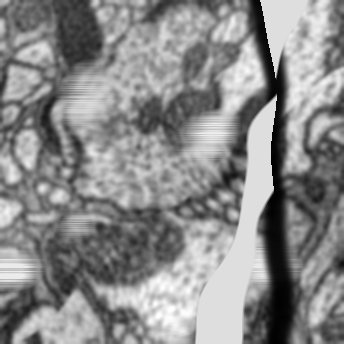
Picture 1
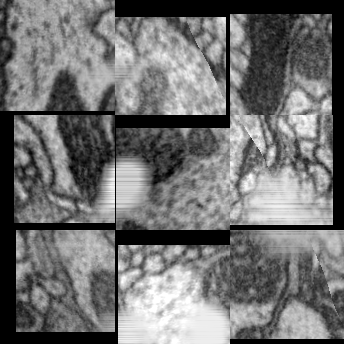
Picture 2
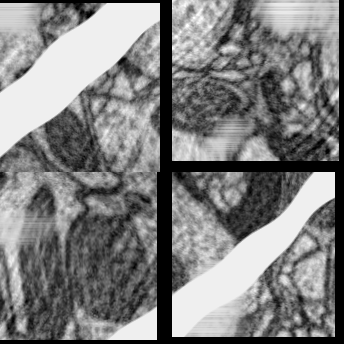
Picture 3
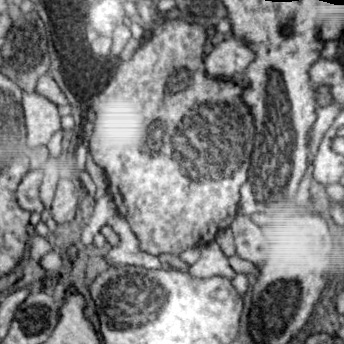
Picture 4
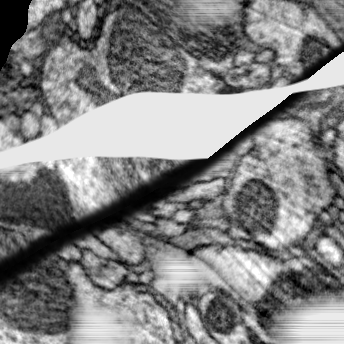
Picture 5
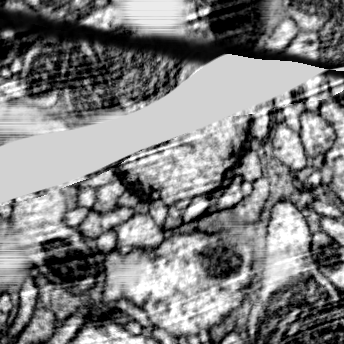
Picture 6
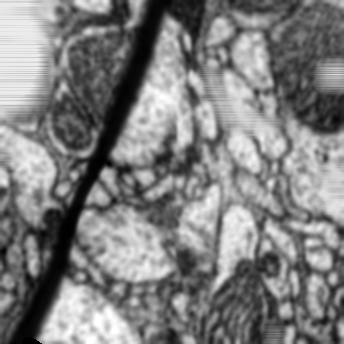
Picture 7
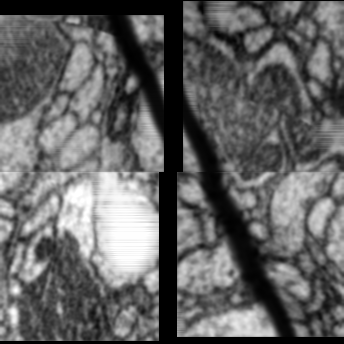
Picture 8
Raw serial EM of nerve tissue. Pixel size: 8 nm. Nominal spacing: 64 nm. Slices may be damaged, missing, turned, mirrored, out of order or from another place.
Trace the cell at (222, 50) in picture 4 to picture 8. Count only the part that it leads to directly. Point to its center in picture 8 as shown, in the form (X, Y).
(235, 22)

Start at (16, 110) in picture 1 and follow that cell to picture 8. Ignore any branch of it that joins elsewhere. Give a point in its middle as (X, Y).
(61, 101)

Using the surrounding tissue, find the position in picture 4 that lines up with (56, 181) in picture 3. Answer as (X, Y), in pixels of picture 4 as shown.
(263, 70)

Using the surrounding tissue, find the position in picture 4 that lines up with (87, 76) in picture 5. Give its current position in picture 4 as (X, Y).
(179, 79)

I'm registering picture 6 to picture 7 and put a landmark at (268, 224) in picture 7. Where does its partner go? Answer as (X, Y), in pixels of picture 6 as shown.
(320, 216)

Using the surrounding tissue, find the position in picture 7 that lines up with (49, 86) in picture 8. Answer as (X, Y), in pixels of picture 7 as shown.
(283, 79)

